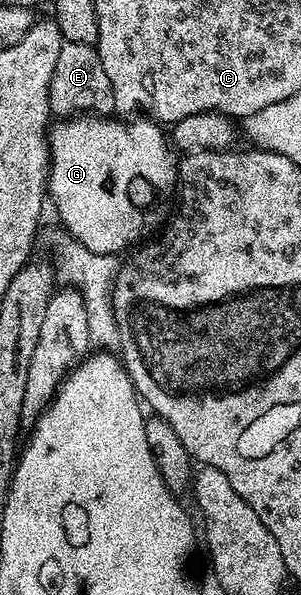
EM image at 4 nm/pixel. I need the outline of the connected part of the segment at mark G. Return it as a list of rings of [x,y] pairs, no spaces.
[[[82,112],[79,118],[70,118],[67,122],[55,121],[49,127],[50,169],[46,189],[63,228],[73,241],[93,254],[115,256],[125,246],[133,247],[149,239],[167,221],[178,189],[179,159],[173,149],[166,150],[167,135],[166,138],[162,135],[163,127],[153,117],[121,122],[118,118],[93,118],[84,113],[90,112]]]

